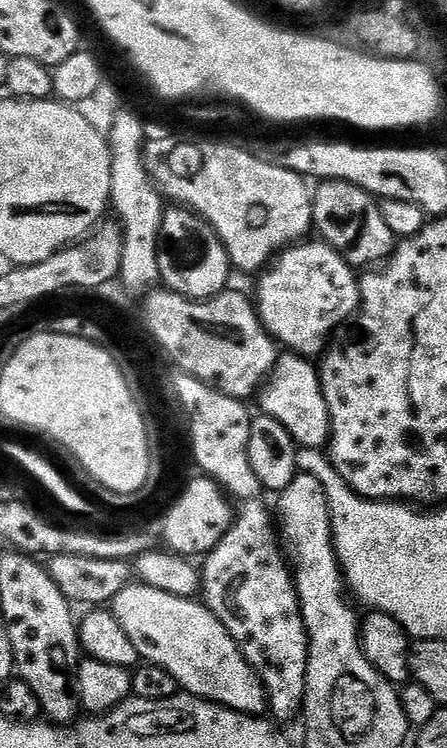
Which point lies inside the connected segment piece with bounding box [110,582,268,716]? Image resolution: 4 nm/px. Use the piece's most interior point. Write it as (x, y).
(183, 636)

